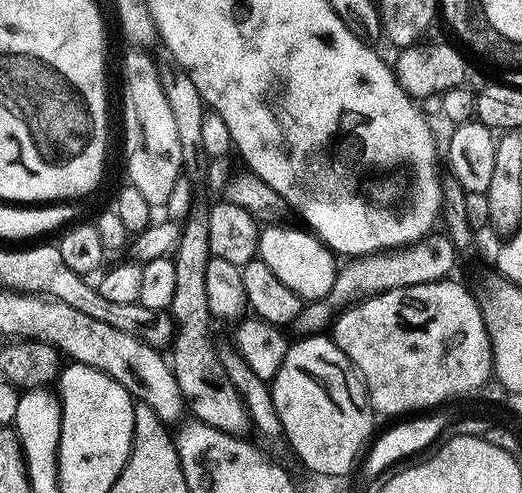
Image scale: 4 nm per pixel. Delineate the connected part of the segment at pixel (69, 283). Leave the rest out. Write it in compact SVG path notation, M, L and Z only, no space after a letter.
M39 242L28 247L27 250L31 253L31 256L27 256L27 260L31 260L31 264L35 264L35 272L31 272L31 276L23 276L23 284L19 284L19 293L38 294L40 297L50 298L69 305L71 308L77 309L82 317L90 321L105 322L106 325L113 326L114 329L121 330L127 335L143 339L152 346L160 346L159 344L165 343L168 345L170 343L175 332L173 330L175 324L168 313L158 314L156 309L145 307L144 304L138 302L109 302L92 285L90 287L87 284L89 282L84 277L80 277L69 266L65 265L58 245L45 246L43 242Z

